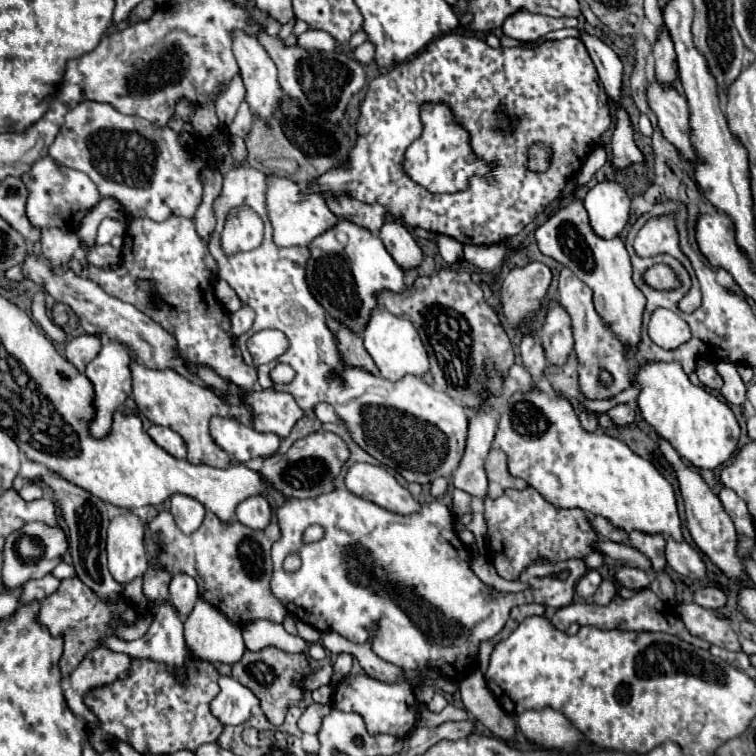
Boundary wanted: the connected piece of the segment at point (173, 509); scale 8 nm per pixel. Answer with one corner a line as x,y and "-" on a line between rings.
172,495
170,497
170,513
174,515
174,521
178,525
178,529
186,535
194,533
204,519
204,505
188,495

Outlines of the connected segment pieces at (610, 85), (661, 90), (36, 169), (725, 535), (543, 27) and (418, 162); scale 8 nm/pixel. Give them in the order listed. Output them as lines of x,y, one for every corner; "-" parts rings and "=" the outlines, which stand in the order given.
580,31
580,37
578,37
578,39
584,43
590,59
594,61
596,71
598,71
598,75
600,75
600,81
602,81
606,93
608,93
614,101
618,101
618,99
620,99
620,81
622,81
622,61
620,61
618,55
616,55
602,39
598,39
598,37
594,37
594,35
586,33
586,31
=
652,81
648,87
648,103
658,117
658,127
662,135
678,149
684,159
696,165
698,157
690,141
692,127
686,97
682,97
674,87
662,87
=
48,155
42,157
40,161
36,161
32,165
32,169
28,173
24,173
20,179
28,189
26,215
28,215
30,223
38,229
56,227
56,229
74,233
80,227
86,213
100,203
98,187
90,181
90,177
86,173
70,169
70,167
62,167
=
660,439
660,451
664,453
664,457
670,461
670,465
674,467
676,475
678,475
678,481
680,481
680,491
682,491
682,499
684,499
684,505
686,505
686,527
694,539
694,543
702,549
702,553
706,553
710,557
710,561
714,565
718,565
728,577
744,583
746,579
746,571
742,569
742,563
740,559
736,557
736,543
738,543
738,533
734,529
734,523
732,519
726,515
720,499
710,491
710,487
704,483
704,479
696,473
696,471
690,471
680,455
676,453
676,449
=
518,11
504,21
502,31
504,31
504,35
508,35
516,41
536,41
554,29
576,27
576,25
578,25
578,19
568,19
568,17
554,19
554,17
540,15
540,13
=
426,103
422,107
422,123
424,133
408,147
404,159
404,171
430,193
454,193
466,189
466,179
474,175
474,171
486,171
482,163
474,163
474,155
470,155
470,143
466,131
450,119
450,109
442,107
442,103

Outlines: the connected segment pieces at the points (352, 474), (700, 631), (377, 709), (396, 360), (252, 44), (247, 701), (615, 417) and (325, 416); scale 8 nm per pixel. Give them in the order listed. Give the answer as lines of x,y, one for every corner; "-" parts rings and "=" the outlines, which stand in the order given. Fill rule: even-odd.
354,463
344,475
344,483
346,489
354,495
400,515
410,515
410,511
418,511
420,507
420,503
412,499
408,489
404,489
382,465
=
678,603
676,613
692,635
706,639
708,643
722,649
740,651
738,635
732,629
732,621
718,619
710,609
704,609
698,603
=
356,675
346,677
336,685
334,691
334,707
340,711
354,711
358,713
370,735
388,733
398,739
404,739
410,735
410,731
416,727
416,715
418,715
418,701
412,693
412,687
408,683
396,683
396,685
384,685
368,675
=
374,307
370,313
370,319
362,331
362,339
364,339
364,347
370,353
370,357
374,359
376,367
380,369
380,375
384,379
390,381
398,381
402,379
402,375
410,373
410,375
424,375
428,371
428,355
426,355
426,347
416,331
416,327
402,317
392,315
388,309
384,307
=
238,29
232,31
232,53
238,61
246,87
246,103
254,113
258,113
258,117
266,119
284,95
278,87
278,69
274,67
274,61
266,55
266,51
262,51
258,39
=
220,677
218,679
220,691
210,703
212,715
222,723
222,725
240,725
250,719
250,711
254,705
258,705
256,695
242,687
234,677
=
614,405
612,409
608,409
608,417
618,425
618,427
624,427
624,425
630,425
636,417
636,413
628,407
628,405
=
316,403
312,411
314,411
314,417
320,419
322,423
340,423
338,417
334,415
334,409
328,403

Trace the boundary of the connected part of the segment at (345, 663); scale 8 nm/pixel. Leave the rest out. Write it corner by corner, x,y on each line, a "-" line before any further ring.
340,653
336,663
334,663
334,673
340,677
346,677
352,669
352,661
354,661
354,657
350,653

